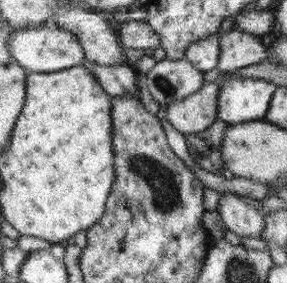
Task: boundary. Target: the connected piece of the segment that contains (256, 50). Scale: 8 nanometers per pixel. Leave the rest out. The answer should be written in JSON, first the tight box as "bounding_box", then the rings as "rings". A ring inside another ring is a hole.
{"bounding_box":[217,28,267,74],"rings":[[[225,28],[220,32],[217,69],[221,74],[265,60],[267,60],[265,39],[233,28]]]}

